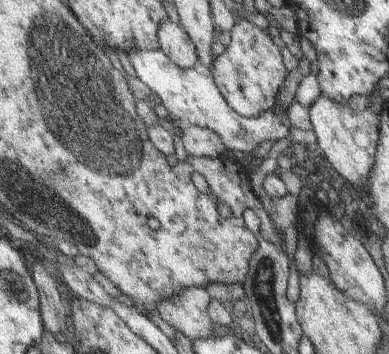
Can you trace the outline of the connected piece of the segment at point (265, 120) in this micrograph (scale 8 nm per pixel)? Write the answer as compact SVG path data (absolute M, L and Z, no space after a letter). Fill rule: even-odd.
M160 48L149 51L129 49L126 53L136 76L145 84L156 98L157 106L163 114L170 116L181 125L196 125L212 130L230 152L251 153L257 144L270 140L268 136L286 136L290 123L286 111L280 107L272 107L259 112L253 117L243 117L230 108L225 97L221 95L212 74L199 66L181 69L164 54Z

